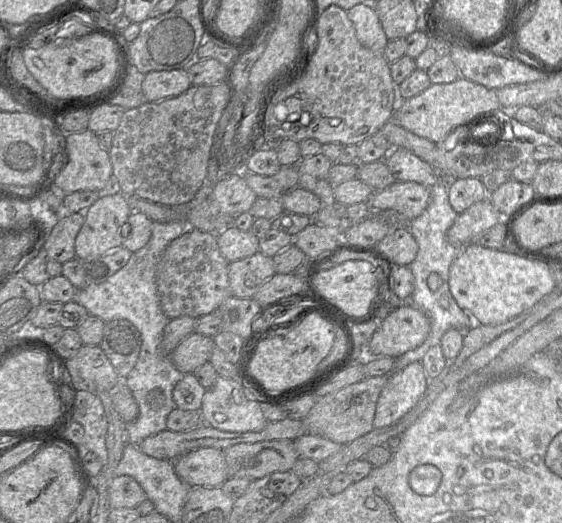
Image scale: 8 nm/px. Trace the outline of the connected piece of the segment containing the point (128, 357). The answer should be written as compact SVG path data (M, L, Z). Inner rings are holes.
M126 319L105 322L99 346L120 378L125 378L135 366L140 353L140 332Z

